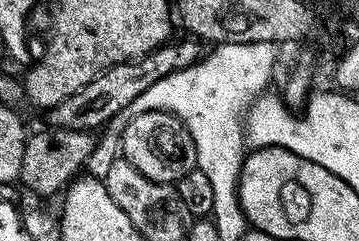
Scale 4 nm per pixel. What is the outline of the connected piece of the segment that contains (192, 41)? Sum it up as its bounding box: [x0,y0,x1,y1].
[46,37,204,133]

